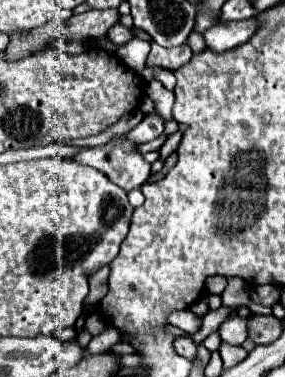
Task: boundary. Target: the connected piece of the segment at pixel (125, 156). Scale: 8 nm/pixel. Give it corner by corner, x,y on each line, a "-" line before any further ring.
104,144
100,148
88,148
76,154
74,160
104,172
126,192
142,186
150,178
150,164
144,162
144,158
136,154
130,144

